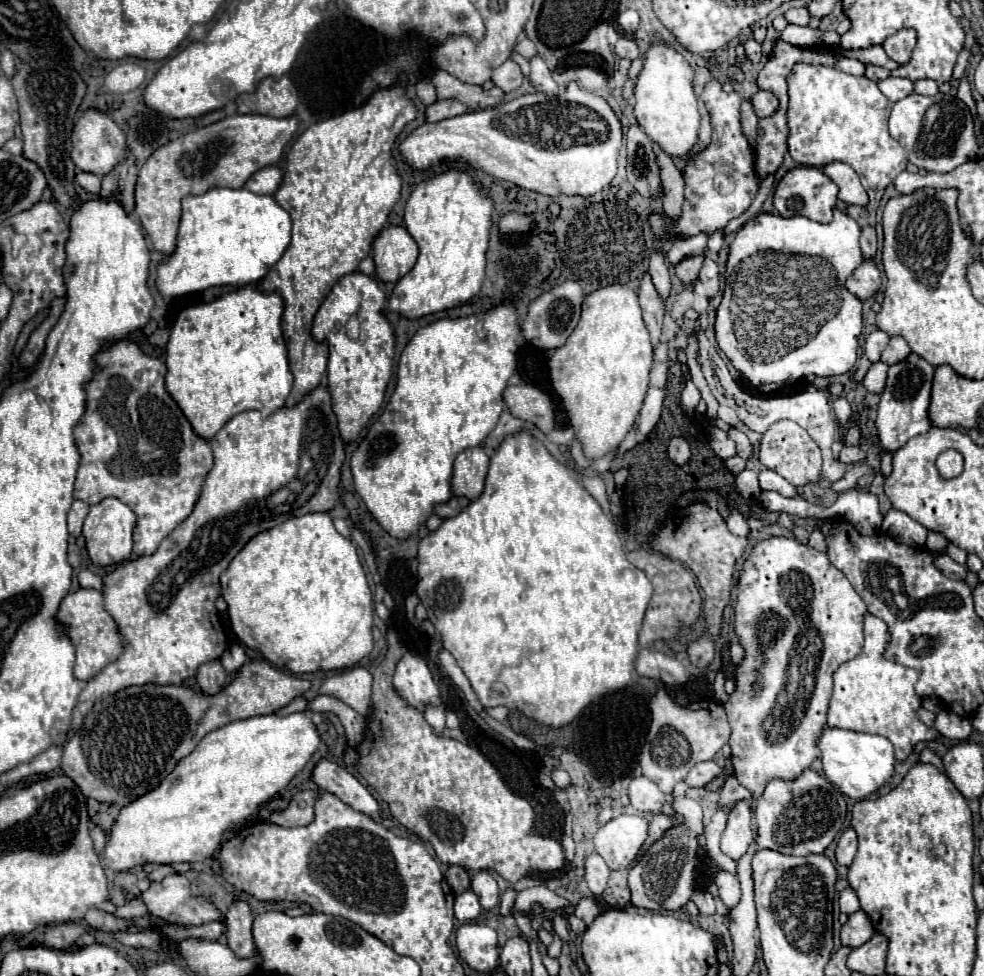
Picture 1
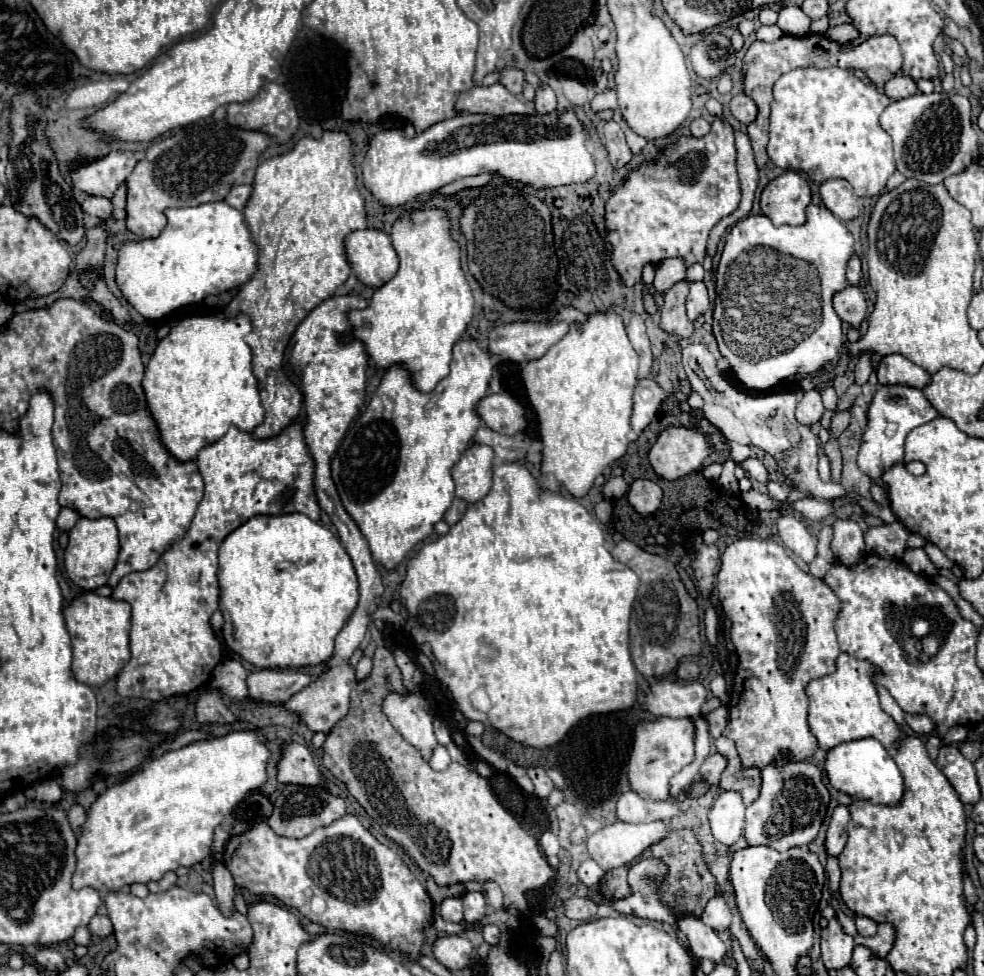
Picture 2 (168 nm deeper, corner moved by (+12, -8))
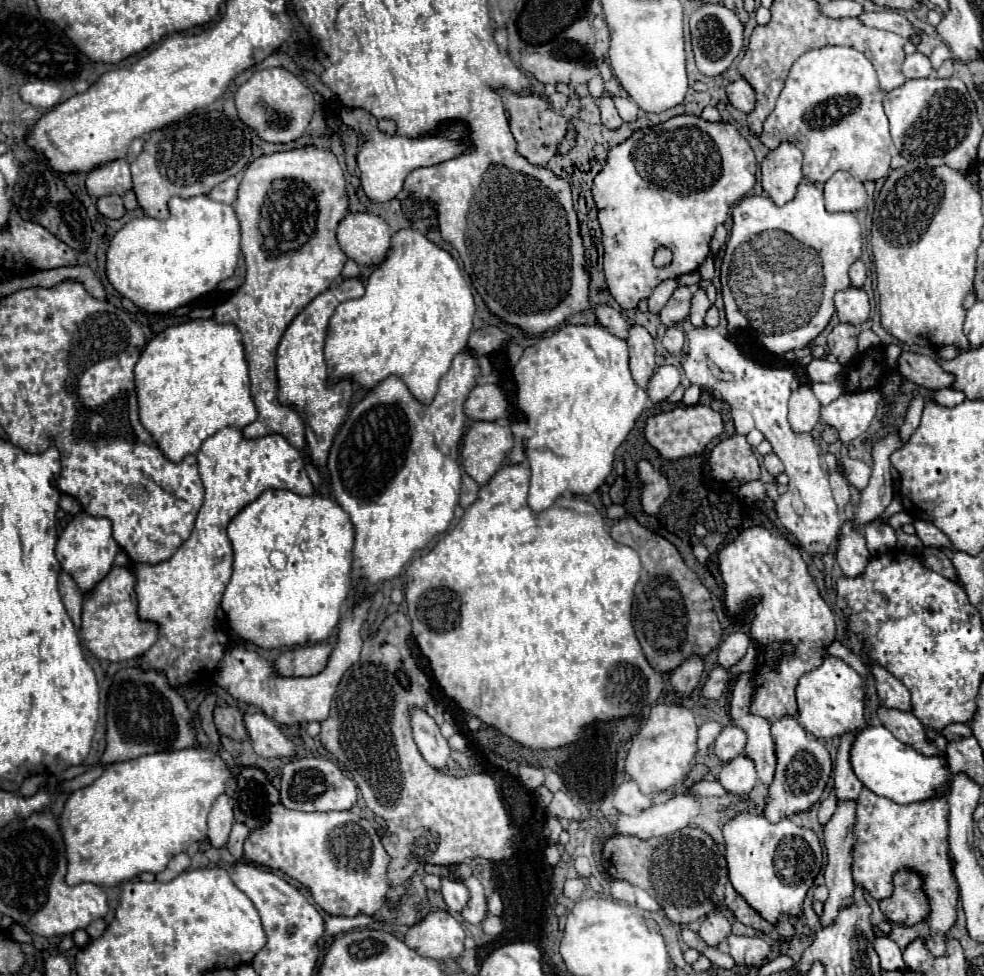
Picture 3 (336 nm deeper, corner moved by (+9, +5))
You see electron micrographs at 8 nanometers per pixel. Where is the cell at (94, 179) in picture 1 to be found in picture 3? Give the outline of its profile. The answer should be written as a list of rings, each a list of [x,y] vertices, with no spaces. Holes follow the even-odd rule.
[[[105,195],[97,199],[97,209],[101,215],[109,217],[109,219],[119,219],[125,215],[125,207],[123,207],[123,199],[119,195]]]

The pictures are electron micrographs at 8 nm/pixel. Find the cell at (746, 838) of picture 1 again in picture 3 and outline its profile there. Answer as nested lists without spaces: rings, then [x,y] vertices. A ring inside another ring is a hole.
[[[739,755],[737,759],[725,763],[719,771],[717,781],[723,785],[723,789],[729,795],[735,797],[745,797],[749,795],[749,791],[755,787],[757,783],[757,773],[755,773],[755,765],[749,757]]]

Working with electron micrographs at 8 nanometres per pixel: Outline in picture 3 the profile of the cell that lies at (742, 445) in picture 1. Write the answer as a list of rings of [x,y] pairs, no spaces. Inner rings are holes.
[[[769,453],[763,457],[763,467],[771,473],[771,475],[779,475],[783,471],[783,463],[779,461],[779,457],[775,453]]]

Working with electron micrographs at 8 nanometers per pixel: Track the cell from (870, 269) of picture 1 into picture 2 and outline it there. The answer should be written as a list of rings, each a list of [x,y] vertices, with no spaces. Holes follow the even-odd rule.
[[[848,286],[846,290],[834,296],[834,310],[842,322],[850,328],[860,328],[862,320],[866,318],[866,300],[856,286]]]

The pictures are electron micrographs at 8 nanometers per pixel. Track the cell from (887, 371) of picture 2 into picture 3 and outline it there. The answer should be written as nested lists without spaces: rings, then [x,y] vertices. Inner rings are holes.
[[[903,351],[899,355],[897,373],[907,381],[927,389],[943,389],[943,387],[951,387],[953,383],[953,375],[943,371],[935,359],[913,351]]]

